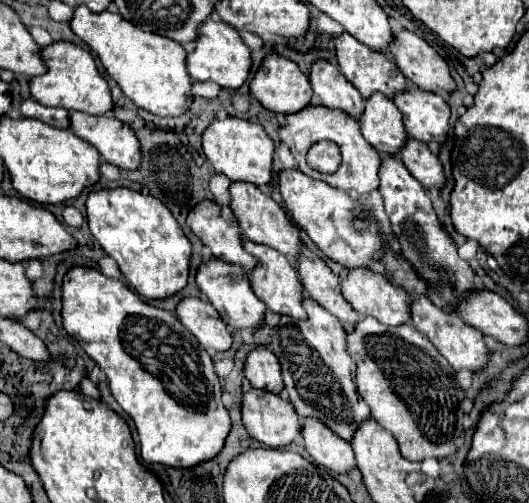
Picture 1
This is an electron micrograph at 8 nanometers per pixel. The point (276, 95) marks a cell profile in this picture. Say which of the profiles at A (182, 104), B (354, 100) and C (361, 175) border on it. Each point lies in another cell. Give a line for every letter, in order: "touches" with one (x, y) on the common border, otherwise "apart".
A: apart
B: touches (311, 88)
C: touches (300, 110)

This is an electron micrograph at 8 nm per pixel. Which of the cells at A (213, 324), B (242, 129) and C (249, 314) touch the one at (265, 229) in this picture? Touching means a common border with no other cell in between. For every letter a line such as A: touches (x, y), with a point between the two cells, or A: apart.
A: apart
B: touches (247, 182)
C: apart

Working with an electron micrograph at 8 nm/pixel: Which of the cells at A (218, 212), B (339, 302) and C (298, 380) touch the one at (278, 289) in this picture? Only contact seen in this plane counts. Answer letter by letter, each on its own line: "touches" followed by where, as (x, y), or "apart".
A: touches (256, 265)
B: touches (300, 278)
C: touches (305, 312)

